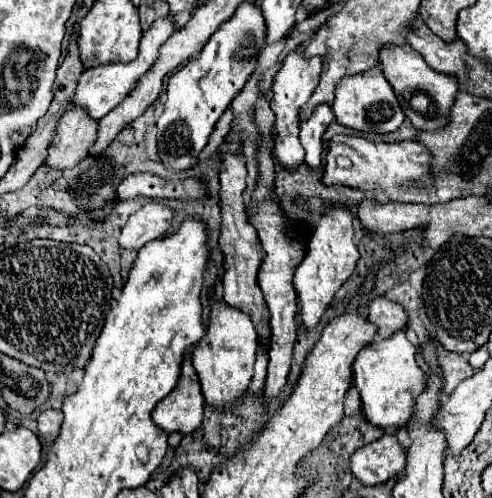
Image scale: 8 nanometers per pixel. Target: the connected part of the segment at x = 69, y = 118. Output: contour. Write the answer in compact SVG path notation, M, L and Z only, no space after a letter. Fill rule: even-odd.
M85 109L65 111L45 163L55 169L71 169L81 163L89 155L93 141L97 141L97 123Z

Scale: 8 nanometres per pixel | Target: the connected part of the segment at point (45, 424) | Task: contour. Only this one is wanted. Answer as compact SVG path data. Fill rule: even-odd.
M47 409L37 417L37 425L39 425L39 433L47 443L53 443L57 439L57 433L61 433L61 411L55 409Z

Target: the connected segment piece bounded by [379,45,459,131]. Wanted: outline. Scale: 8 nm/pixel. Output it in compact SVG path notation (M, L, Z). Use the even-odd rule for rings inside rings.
M411 45L383 47L379 53L379 63L383 65L383 73L385 73L387 81L391 83L391 87L393 87L405 115L413 123L413 127L417 131L441 129L441 125L445 125L445 121L449 119L449 107L453 107L453 103L455 103L455 95L459 91L457 81L453 81L453 77L445 77L445 73L433 73L433 69L429 69L429 65L425 65L425 59L421 57L421 53L411 49ZM415 97L423 97L425 103L423 105L415 103Z

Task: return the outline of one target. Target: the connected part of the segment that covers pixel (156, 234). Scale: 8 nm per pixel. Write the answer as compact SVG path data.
M157 201L147 203L143 209L133 213L119 235L119 245L123 249L139 251L149 241L159 239L167 233L173 219L173 211Z

